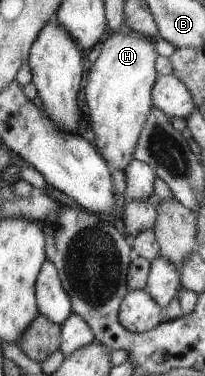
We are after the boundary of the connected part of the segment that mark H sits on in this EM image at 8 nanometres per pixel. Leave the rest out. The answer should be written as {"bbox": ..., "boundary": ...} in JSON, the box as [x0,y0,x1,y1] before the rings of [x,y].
{"bbox":[86,30,160,171],"boundary":[[[134,30],[128,34],[110,31],[101,42],[100,55],[88,73],[86,103],[90,109],[89,122],[95,135],[96,147],[112,168],[121,171],[127,169],[134,161],[133,157],[139,135],[141,135],[143,126],[154,108],[154,87],[160,76],[156,67],[159,59],[159,53],[155,47],[156,42],[157,39]]]}

